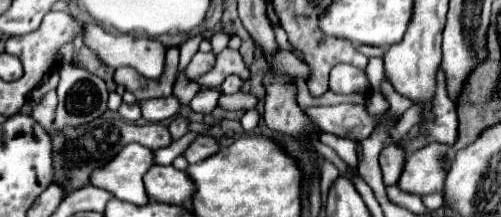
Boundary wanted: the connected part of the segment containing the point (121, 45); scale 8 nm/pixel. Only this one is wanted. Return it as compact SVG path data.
M88 24L84 44L112 68L132 66L146 78L158 78L164 68L166 48L152 38L112 34L96 24Z

